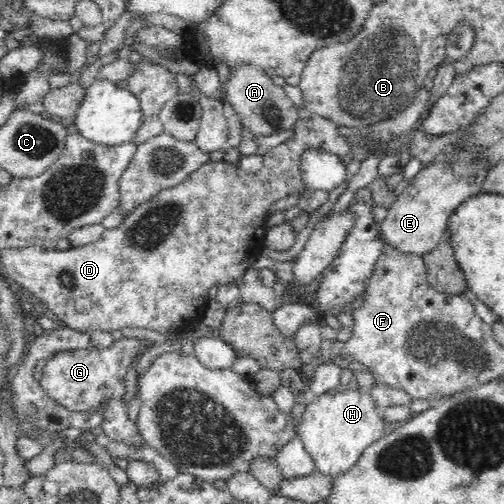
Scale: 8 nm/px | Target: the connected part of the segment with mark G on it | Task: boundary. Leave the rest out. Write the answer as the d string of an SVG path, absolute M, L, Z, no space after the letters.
M117 334L115 341L105 349L66 349L56 351L47 357L41 376L41 387L56 404L64 406L70 412L82 414L98 412L101 421L97 429L106 438L125 444L130 448L144 448L146 439L138 429L138 421L128 418L126 396L126 374L140 356L154 346L154 341L138 336L128 338Z

